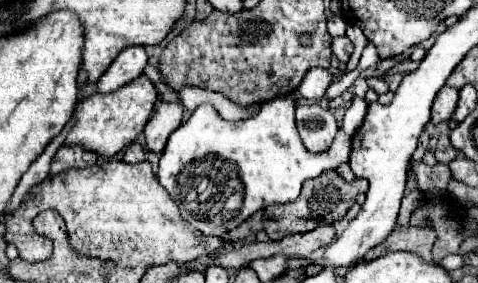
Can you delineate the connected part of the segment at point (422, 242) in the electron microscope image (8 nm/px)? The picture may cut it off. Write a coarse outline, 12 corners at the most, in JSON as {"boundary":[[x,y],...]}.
{"boundary":[[394,226],[366,260],[410,250],[430,262],[432,228]]}

